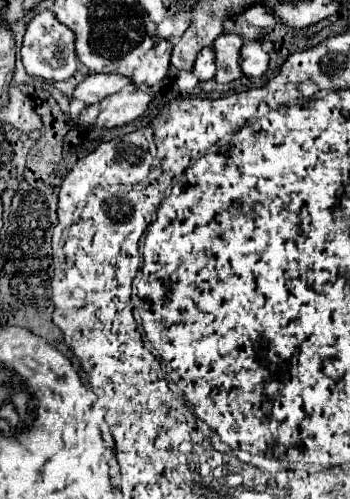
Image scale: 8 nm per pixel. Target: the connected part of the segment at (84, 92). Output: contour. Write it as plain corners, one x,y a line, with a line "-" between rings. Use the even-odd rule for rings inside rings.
92,73
88,75
84,81
78,83
78,87
74,89
74,99
84,101
86,105
90,103
98,103
108,95
118,93
122,87
126,87
130,81
126,81
126,77
118,75
118,73

